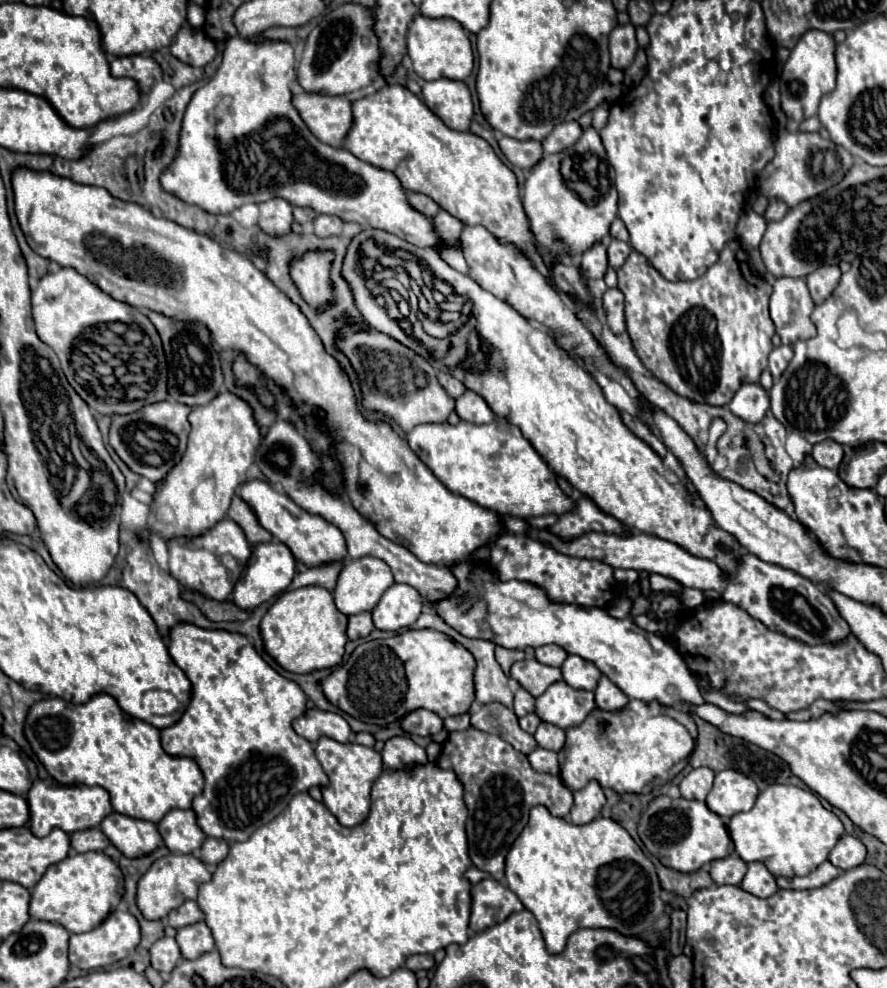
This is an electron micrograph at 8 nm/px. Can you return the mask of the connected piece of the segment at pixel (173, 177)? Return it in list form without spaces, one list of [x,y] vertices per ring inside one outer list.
[[[231,37],[223,53],[223,63],[215,77],[199,87],[183,115],[179,149],[173,163],[161,173],[161,187],[177,199],[197,205],[213,215],[227,215],[245,203],[263,203],[275,197],[287,199],[295,207],[311,207],[315,213],[337,215],[343,221],[369,225],[393,233],[411,245],[443,251],[445,243],[435,231],[433,219],[419,213],[407,199],[399,179],[385,169],[357,159],[343,147],[321,143],[303,123],[291,103],[291,81],[295,79],[295,53],[289,43],[267,41],[249,43]]]

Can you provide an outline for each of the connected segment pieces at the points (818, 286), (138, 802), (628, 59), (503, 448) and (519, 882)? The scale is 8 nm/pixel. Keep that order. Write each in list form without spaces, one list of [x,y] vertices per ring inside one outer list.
[[[819,267],[819,271],[813,271],[811,275],[807,275],[807,287],[811,291],[811,297],[815,301],[815,305],[823,303],[833,289],[837,287],[841,277],[841,269],[835,267]]]
[[[99,693],[91,697],[87,703],[73,705],[65,703],[59,697],[49,697],[37,701],[29,707],[25,723],[23,723],[25,739],[29,741],[33,753],[43,763],[47,773],[61,785],[99,785],[111,795],[111,805],[117,813],[145,819],[151,823],[159,823],[171,809],[189,809],[191,801],[203,791],[203,773],[197,763],[189,757],[171,757],[161,749],[159,729],[143,723],[139,719],[131,719],[115,699],[107,693]]]
[[[631,23],[617,25],[611,31],[609,51],[611,51],[611,67],[623,71],[633,63],[633,57],[637,51],[637,39],[635,39],[635,27]]]
[[[497,417],[487,425],[471,425],[463,419],[457,425],[447,421],[421,423],[411,429],[405,439],[449,491],[455,491],[481,507],[519,519],[571,511],[573,499],[559,489],[549,465],[521,435],[519,427],[507,423],[503,417]]]
[[[537,805],[531,809],[531,817],[529,817],[529,823],[527,827],[523,829],[523,833],[519,835],[519,839],[513,843],[511,851],[507,853],[507,867],[505,867],[505,875],[507,875],[507,883],[509,883],[509,889],[519,897],[519,901],[525,905],[527,911],[533,913],[533,917],[537,919],[539,923],[539,929],[545,937],[545,945],[547,945],[547,951],[549,953],[561,953],[565,949],[565,943],[569,939],[569,935],[577,929],[613,929],[625,937],[635,937],[635,939],[641,939],[645,941],[649,947],[667,947],[669,943],[669,937],[671,937],[671,919],[667,915],[667,903],[661,899],[661,885],[659,885],[659,877],[657,877],[657,871],[653,867],[653,863],[647,859],[647,855],[641,851],[641,847],[633,841],[633,837],[613,819],[605,819],[605,817],[599,817],[587,825],[573,825],[565,819],[559,819],[559,817],[553,817],[543,805]]]

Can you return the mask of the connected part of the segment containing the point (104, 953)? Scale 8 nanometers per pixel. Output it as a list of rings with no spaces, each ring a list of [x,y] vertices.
[[[115,909],[93,931],[69,937],[69,963],[79,967],[79,969],[109,967],[109,965],[121,961],[123,957],[127,957],[127,953],[131,953],[137,945],[139,945],[139,923],[137,923],[137,919],[129,911]]]

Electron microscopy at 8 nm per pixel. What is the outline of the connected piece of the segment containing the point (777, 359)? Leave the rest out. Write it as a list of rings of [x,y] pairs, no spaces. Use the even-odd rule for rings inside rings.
[[[779,345],[779,347],[775,347],[771,351],[771,355],[769,355],[769,371],[771,371],[775,381],[783,375],[783,371],[787,369],[791,359],[793,359],[793,349],[789,345]]]

